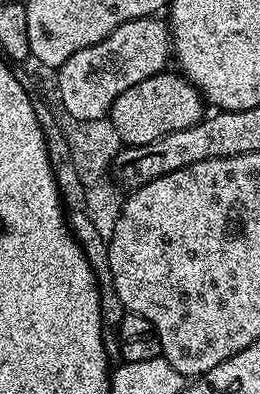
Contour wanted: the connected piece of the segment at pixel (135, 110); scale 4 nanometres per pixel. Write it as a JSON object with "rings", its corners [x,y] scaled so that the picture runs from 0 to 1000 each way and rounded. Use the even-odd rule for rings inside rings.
{"rings":[[[631,175],[588,195],[558,195],[558,206],[527,206],[512,226],[481,226],[481,236],[465,236],[450,256],[435,256],[419,299],[473,368],[573,368],[588,358],[631,353],[650,338],[681,338],[681,327],[727,327],[781,299],[781,244],[704,188],[662,180]]]}

